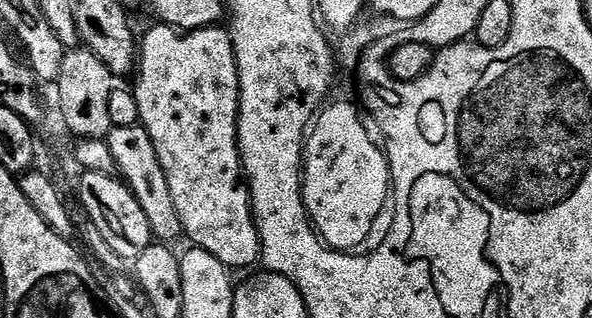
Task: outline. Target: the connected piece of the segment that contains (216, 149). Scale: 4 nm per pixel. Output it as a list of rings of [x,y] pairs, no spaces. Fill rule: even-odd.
[[[156,23],[153,26],[153,29],[142,37],[138,45],[138,78],[140,79],[136,85],[134,84],[134,92],[138,99],[140,125],[148,132],[154,143],[158,163],[162,163],[162,171],[166,175],[166,183],[174,199],[176,214],[180,217],[183,232],[192,236],[191,244],[210,251],[210,255],[214,255],[214,259],[218,259],[230,271],[248,269],[255,261],[257,264],[261,260],[262,250],[256,216],[252,213],[252,195],[244,174],[244,162],[240,159],[240,68],[236,66],[236,48],[232,46],[232,33],[224,30],[224,27],[181,31],[172,25],[163,23]]]

